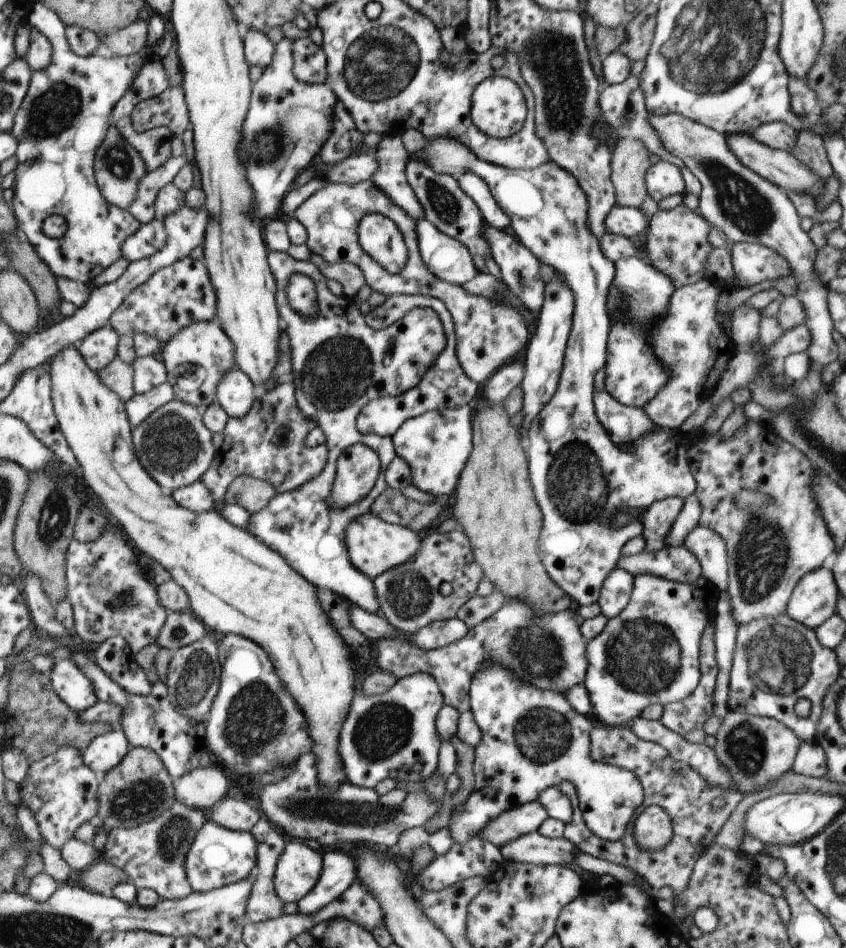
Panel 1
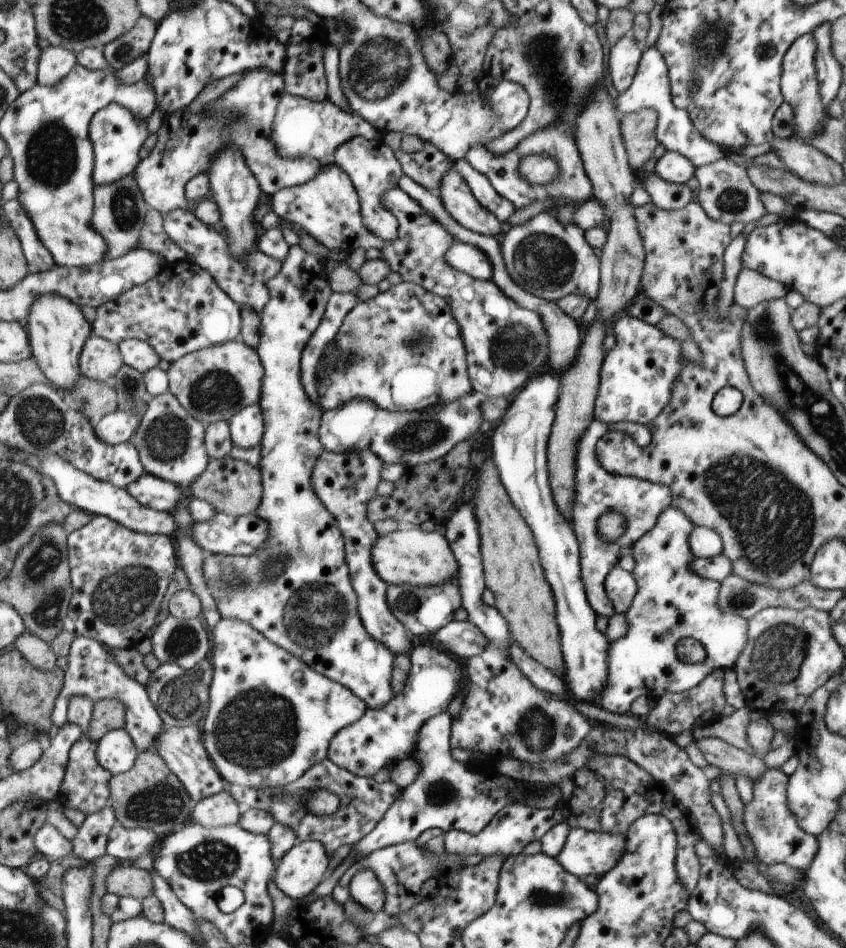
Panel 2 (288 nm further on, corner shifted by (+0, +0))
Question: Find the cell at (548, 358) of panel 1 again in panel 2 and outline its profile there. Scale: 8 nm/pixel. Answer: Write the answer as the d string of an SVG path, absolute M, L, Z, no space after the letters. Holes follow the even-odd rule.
M537 374L537 378L531 378L513 398L511 404L505 412L505 416L495 424L493 436L491 436L491 458L495 462L497 474L501 478L503 488L507 490L507 496L511 498L513 506L517 512L523 516L525 524L531 528L535 546L539 552L539 564L543 568L543 576L551 588L551 594L555 598L555 620L561 636L561 654L563 654L563 676L567 682L567 688L573 692L573 696L581 702L591 702L607 684L607 636L597 632L595 628L595 612L587 602L583 582L581 582L581 564L579 564L579 542L575 538L575 532L571 530L571 524L561 516L557 510L553 498L551 498L551 488L549 488L549 478L547 478L547 438L549 438L549 428L553 422L553 412L555 412L555 402L559 396L559 378L551 374Z

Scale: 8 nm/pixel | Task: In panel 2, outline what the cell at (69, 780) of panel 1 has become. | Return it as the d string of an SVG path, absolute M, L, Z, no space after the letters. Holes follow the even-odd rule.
M85 734L71 746L69 750L69 760L65 764L65 776L63 776L63 784L59 786L59 794L57 800L61 800L63 810L77 810L83 812L85 818L101 812L111 798L111 790L109 790L109 780L113 778L111 772L107 772L99 762L97 762L97 742L93 742L91 738L87 738Z

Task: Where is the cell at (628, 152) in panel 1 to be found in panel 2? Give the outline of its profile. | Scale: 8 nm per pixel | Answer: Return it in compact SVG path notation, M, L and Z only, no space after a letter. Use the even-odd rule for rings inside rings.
M639 108L631 114L625 114L621 120L621 138L623 146L627 150L627 162L629 168L641 176L643 164L653 158L651 152L659 144L655 140L655 126L657 126L657 112Z

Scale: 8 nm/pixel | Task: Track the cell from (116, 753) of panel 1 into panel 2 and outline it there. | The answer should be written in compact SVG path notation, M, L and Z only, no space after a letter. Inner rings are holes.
M115 730L115 732L107 732L99 742L97 742L97 762L111 772L111 776L115 774L123 774L129 772L139 756L139 750L135 746L135 742L131 740L127 730Z

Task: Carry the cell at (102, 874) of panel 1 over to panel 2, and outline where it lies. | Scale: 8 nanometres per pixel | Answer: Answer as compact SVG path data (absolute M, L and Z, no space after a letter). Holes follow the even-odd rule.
M119 864L113 868L113 872L107 876L107 892L115 894L119 898L135 898L145 900L153 892L153 878L147 870Z

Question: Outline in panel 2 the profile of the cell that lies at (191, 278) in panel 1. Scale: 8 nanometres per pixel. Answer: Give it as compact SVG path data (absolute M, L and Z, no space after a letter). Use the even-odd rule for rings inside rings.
M187 258L173 264L165 262L153 280L101 304L95 312L93 332L115 344L123 340L143 340L161 360L171 364L185 354L239 338L241 308L219 288L207 270Z

